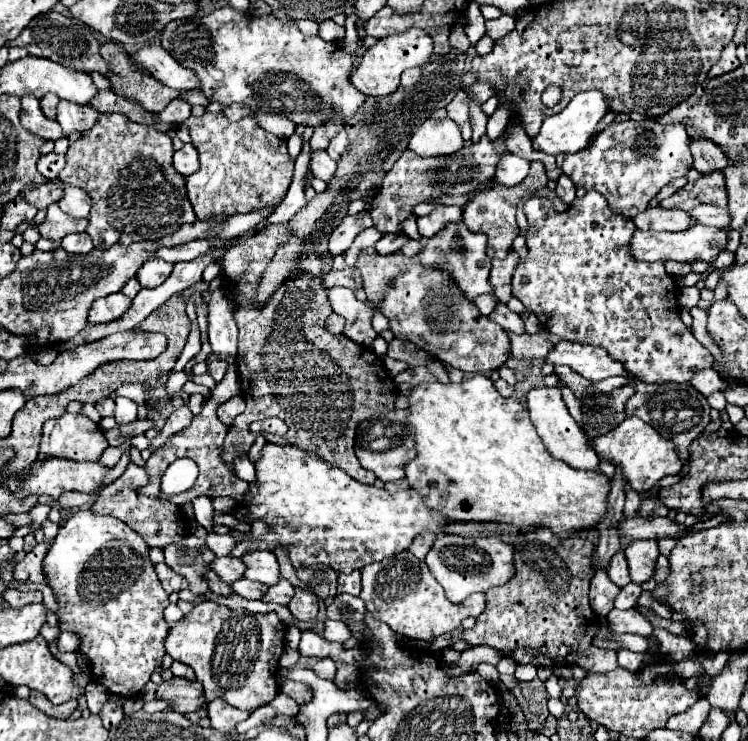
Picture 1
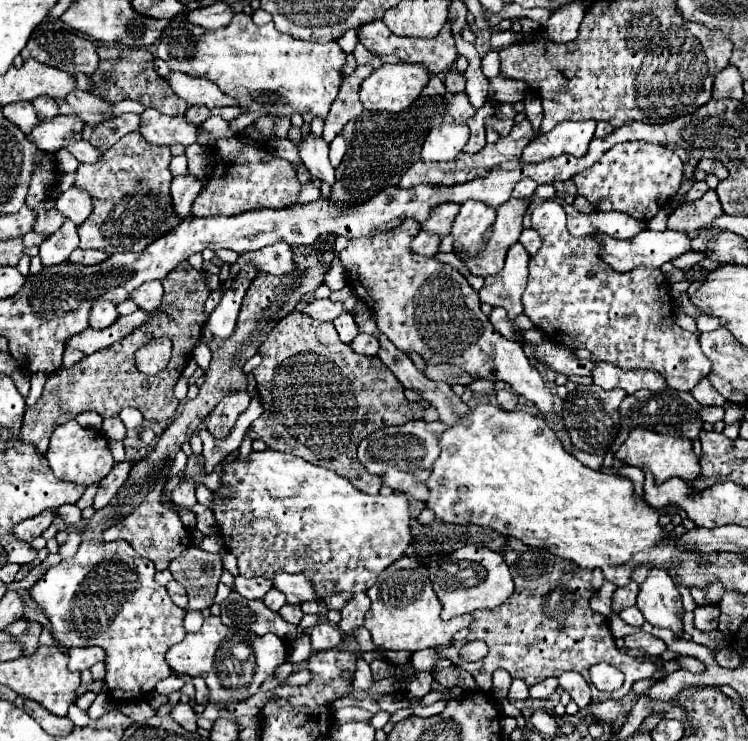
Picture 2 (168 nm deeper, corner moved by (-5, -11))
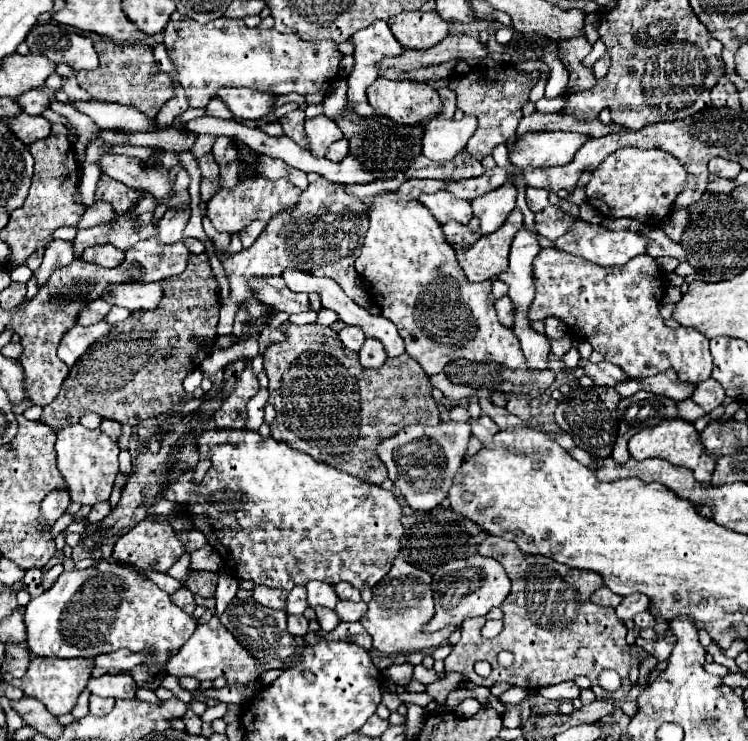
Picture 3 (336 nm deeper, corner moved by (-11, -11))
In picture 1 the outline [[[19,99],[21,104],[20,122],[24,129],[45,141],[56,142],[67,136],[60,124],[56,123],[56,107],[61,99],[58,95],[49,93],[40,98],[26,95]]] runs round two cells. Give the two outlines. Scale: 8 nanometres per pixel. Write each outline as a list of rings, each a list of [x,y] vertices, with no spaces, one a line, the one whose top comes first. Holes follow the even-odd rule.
[[[49,93],[44,97],[39,98],[41,111],[46,118],[49,118],[50,120],[56,119],[56,107],[58,106],[60,99],[61,98],[54,93]]]
[[[26,95],[19,97],[19,99],[21,104],[20,122],[24,129],[45,141],[56,142],[56,140],[67,136],[60,124],[56,123],[56,119],[50,120],[44,116],[40,108],[39,98]]]

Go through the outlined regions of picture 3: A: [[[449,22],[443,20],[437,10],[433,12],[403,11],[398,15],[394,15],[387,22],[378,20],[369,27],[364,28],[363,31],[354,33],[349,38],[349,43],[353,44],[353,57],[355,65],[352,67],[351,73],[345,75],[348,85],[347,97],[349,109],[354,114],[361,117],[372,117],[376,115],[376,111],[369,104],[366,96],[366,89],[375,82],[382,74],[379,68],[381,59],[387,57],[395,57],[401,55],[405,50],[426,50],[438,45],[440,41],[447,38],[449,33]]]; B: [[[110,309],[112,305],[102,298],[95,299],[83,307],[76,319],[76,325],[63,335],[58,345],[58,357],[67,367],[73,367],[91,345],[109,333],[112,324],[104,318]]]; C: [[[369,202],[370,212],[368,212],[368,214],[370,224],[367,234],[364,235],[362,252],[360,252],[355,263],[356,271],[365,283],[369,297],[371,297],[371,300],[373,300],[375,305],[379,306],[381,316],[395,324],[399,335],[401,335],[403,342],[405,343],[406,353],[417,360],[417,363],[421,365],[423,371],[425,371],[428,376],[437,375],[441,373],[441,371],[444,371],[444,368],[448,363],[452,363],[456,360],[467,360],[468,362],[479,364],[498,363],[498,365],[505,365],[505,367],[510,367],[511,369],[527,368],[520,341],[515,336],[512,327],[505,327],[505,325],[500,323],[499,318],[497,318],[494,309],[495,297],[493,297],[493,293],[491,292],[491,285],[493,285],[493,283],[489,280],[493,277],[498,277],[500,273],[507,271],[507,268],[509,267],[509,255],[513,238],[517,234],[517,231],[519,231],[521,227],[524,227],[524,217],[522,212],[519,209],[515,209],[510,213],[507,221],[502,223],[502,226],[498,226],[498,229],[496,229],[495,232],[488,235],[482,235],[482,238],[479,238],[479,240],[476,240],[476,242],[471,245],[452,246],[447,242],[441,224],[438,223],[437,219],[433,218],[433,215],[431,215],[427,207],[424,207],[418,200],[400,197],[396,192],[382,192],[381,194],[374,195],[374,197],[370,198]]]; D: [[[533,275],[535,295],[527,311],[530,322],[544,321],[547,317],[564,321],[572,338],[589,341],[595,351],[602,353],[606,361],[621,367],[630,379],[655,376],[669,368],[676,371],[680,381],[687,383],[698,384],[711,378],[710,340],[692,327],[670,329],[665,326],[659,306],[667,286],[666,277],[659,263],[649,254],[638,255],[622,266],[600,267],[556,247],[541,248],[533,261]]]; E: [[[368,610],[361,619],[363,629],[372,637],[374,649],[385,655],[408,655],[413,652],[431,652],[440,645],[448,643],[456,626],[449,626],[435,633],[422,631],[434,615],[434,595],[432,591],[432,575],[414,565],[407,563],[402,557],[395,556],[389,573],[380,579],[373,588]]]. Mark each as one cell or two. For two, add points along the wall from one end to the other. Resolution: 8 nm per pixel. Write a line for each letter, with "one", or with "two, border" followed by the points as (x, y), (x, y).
A: two, border (385, 22), (388, 24), (394, 38), (405, 49)
B: two, border (104, 320), (88, 325), (76, 324)
C: two, border (454, 246), (453, 250), (456, 261), (464, 276), (470, 282), (488, 280)
D: one
E: one

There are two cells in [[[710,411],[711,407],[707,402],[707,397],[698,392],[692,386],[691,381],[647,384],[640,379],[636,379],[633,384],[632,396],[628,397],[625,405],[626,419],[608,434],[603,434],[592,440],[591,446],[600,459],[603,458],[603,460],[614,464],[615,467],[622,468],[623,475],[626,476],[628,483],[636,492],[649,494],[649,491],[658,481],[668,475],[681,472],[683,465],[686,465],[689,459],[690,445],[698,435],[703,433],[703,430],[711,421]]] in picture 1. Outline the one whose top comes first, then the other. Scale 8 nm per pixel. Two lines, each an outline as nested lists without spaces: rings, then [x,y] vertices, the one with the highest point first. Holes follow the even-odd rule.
[[[636,379],[633,384],[632,396],[628,397],[625,405],[627,417],[638,416],[654,430],[657,430],[662,437],[675,444],[683,465],[686,465],[689,459],[689,449],[693,440],[703,433],[711,421],[710,411],[711,407],[707,402],[707,397],[698,392],[692,386],[691,381],[647,384]]]
[[[638,416],[626,417],[618,427],[613,428],[608,434],[592,440],[591,446],[600,459],[611,462],[615,467],[621,467],[630,486],[639,493],[649,494],[658,481],[668,475],[679,474],[683,468],[675,444],[662,437],[657,430],[654,430]]]

